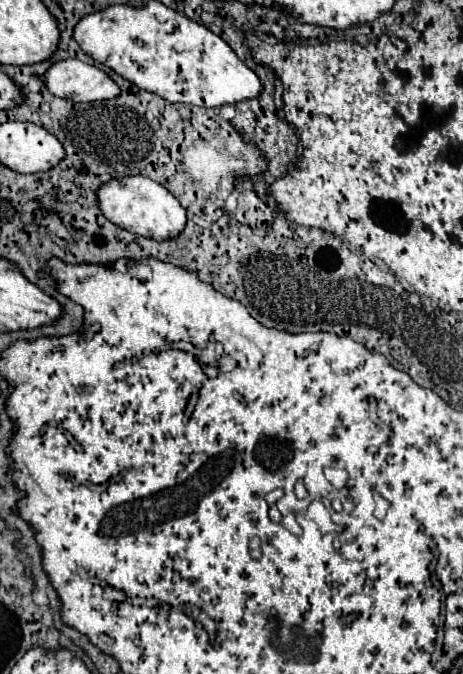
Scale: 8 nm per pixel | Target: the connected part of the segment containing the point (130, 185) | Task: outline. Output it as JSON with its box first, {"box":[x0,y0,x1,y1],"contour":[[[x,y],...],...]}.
{"box":[97,174,187,240],"contour":[[[141,174],[111,178],[109,182],[101,184],[101,188],[97,188],[97,200],[107,220],[137,236],[151,236],[157,240],[165,240],[179,236],[185,228],[187,214],[183,206],[177,202],[177,198],[167,188]]]}

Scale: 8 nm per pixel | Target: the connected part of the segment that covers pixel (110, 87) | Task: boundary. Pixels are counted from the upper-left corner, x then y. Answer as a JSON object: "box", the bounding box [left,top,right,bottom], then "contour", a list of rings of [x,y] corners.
{"box":[43,58,119,102],"contour":[[[75,58],[51,64],[43,82],[51,94],[77,102],[95,102],[119,96],[119,86],[103,70]]]}

